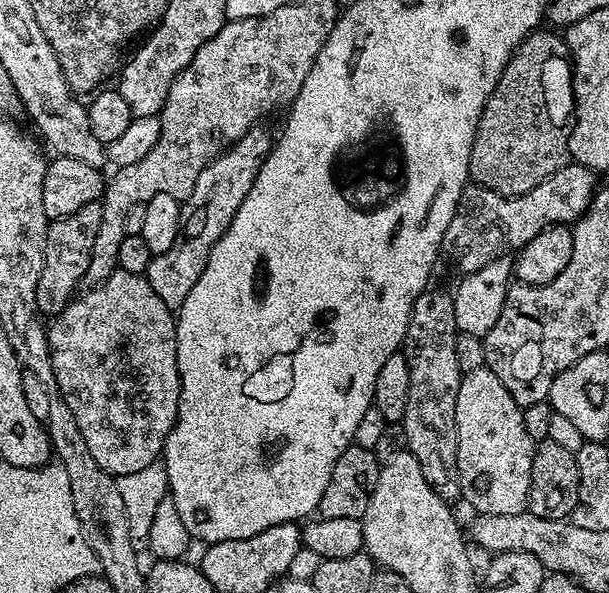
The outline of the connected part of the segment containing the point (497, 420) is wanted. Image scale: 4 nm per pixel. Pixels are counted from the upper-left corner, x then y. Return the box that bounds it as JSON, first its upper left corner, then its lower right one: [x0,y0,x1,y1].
[454,365,534,516]

